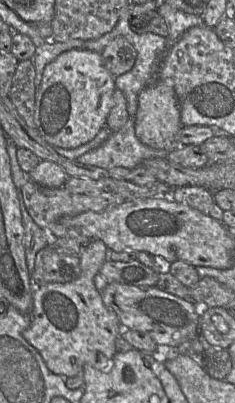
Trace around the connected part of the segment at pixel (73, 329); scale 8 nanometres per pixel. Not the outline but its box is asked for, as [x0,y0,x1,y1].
[23,239,124,378]

